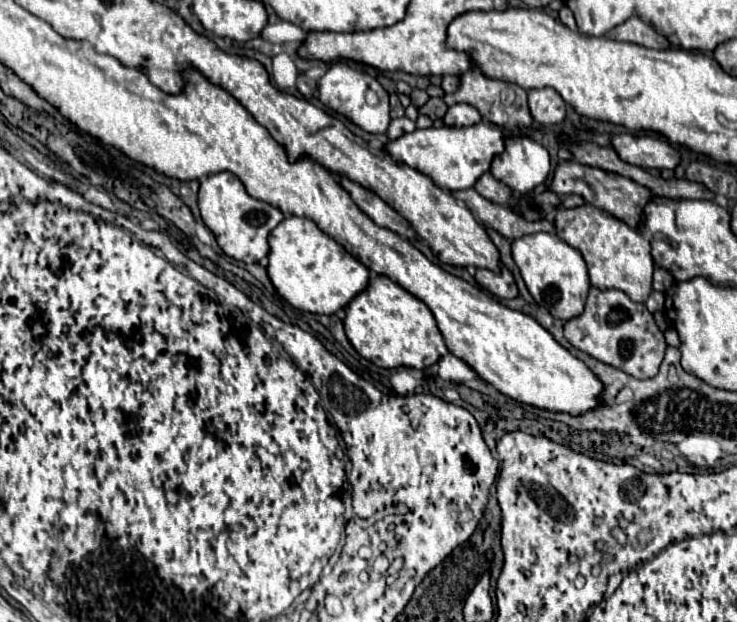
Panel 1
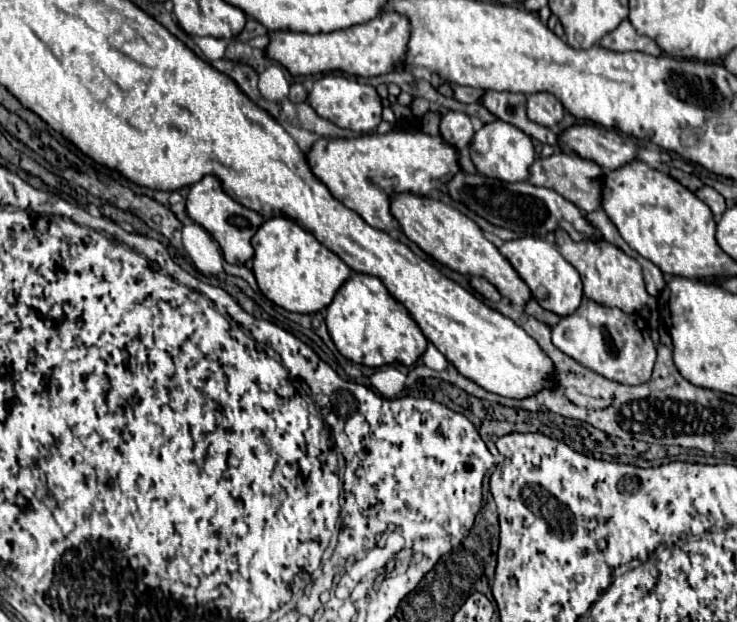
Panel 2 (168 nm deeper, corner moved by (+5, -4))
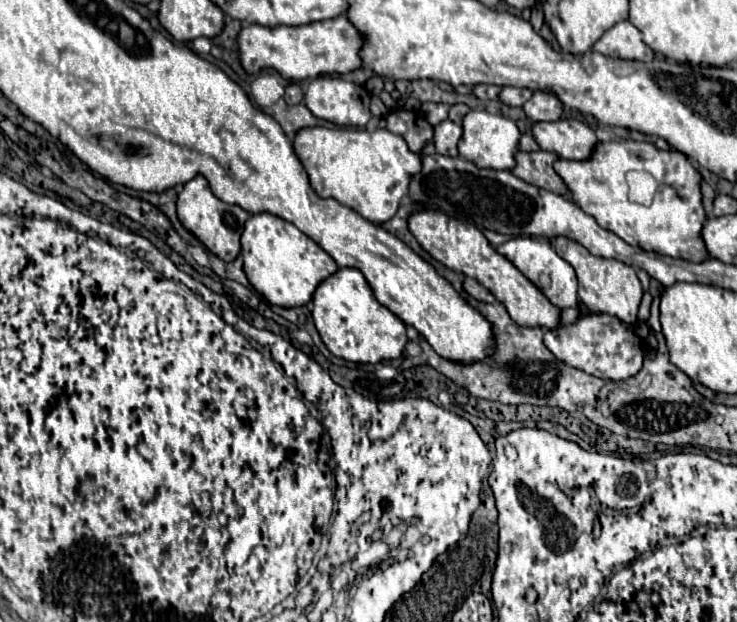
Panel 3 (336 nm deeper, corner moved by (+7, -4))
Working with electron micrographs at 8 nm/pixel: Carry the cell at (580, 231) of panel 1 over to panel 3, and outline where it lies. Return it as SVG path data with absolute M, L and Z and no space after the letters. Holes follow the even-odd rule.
M555 238L553 242L555 252L567 260L579 278L579 300L591 310L591 312L603 312L603 314L611 314L621 318L623 322L635 322L637 320L637 310L643 298L643 288L641 282L635 274L635 268L615 260L615 258L601 258L601 256L593 256L589 250L585 250L581 244L569 240L569 238Z

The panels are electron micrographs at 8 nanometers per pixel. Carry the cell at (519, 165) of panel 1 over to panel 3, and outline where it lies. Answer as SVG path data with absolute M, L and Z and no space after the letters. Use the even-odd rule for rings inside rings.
M471 110L463 118L463 138L459 142L459 156L463 156L469 162L475 162L475 166L479 168L513 170L515 154L519 152L519 138L521 132L513 120L485 110Z

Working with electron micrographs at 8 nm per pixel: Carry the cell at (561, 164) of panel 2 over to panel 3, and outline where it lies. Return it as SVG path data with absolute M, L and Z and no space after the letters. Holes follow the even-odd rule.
M519 152L517 164L511 170L517 178L525 180L527 184L533 184L537 188L545 188L549 192L555 192L559 196L569 196L567 184L559 174L555 174L553 164L559 160L557 154L551 152Z

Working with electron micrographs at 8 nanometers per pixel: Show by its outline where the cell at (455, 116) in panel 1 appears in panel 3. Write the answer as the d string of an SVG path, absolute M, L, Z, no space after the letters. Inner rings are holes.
M445 120L435 126L435 148L443 156L457 156L457 144L463 136L463 128L451 120Z

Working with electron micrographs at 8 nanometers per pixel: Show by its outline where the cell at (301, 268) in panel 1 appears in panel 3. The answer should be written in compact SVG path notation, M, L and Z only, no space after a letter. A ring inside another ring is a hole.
M255 214L241 234L241 256L245 274L253 288L271 304L299 308L311 302L317 286L339 270L335 260L291 222L273 214Z

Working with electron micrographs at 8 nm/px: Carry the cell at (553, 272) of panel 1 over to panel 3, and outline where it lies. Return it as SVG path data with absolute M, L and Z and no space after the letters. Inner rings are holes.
M519 236L519 238L511 238L509 242L497 246L497 252L503 254L505 258L509 258L523 272L523 276L529 278L549 298L549 302L553 306L563 310L563 308L573 308L573 306L579 304L575 270L573 270L571 264L567 264L563 258L557 256L557 252L551 248L549 240Z

